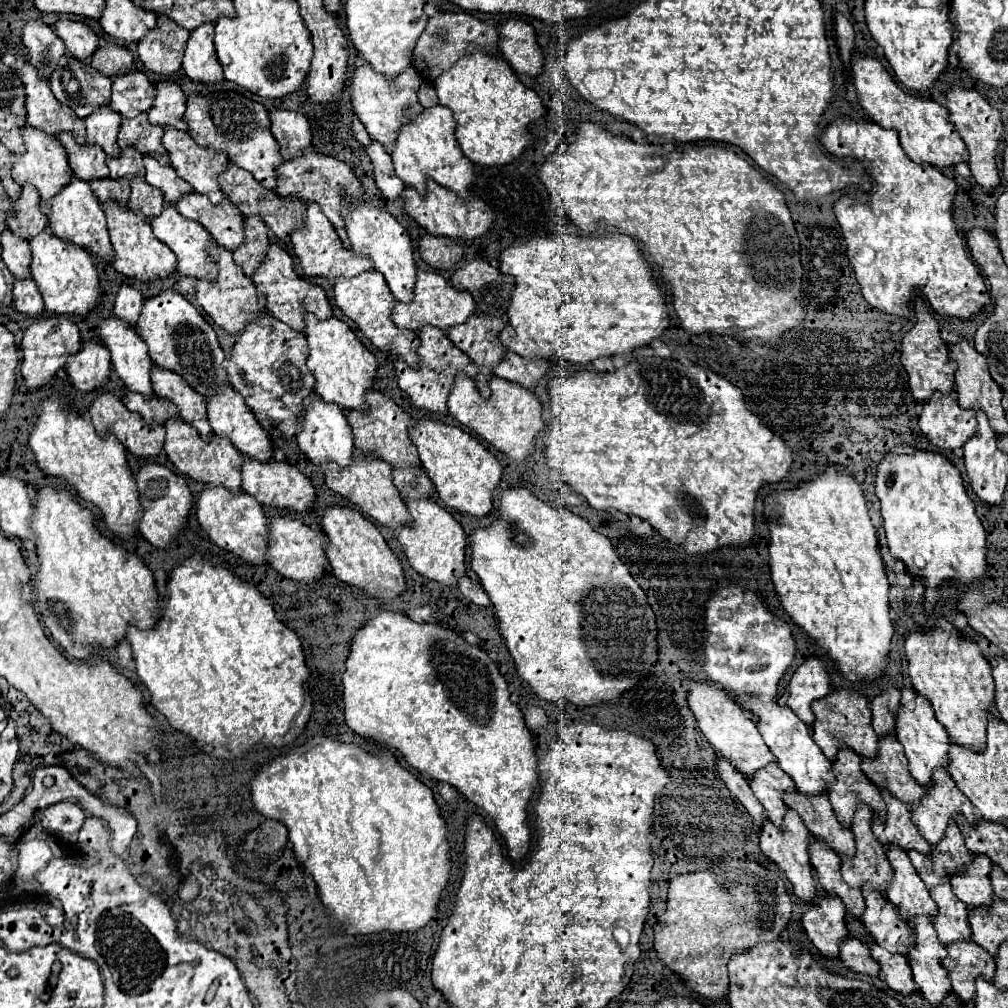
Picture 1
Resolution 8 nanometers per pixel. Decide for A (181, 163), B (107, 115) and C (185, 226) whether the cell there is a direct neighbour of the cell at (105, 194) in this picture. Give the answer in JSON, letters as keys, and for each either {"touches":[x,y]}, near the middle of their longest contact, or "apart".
{"A":"apart","B":"apart","C":"apart"}

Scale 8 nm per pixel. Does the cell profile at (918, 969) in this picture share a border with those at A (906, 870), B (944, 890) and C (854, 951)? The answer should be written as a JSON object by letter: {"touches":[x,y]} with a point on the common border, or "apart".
{"A":{"touches":[920,914]},"B":{"touches":[936,932]},"C":"apart"}

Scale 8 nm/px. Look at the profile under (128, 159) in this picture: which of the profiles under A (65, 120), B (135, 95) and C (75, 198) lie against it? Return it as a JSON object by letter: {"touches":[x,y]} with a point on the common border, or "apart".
{"A":"apart","B":"apart","C":"apart"}

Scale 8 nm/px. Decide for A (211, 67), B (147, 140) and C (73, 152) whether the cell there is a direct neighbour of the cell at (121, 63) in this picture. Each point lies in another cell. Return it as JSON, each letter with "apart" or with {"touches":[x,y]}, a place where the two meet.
{"A":"apart","B":"apart","C":"apart"}

